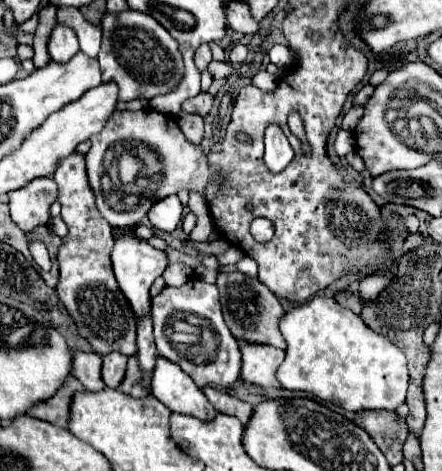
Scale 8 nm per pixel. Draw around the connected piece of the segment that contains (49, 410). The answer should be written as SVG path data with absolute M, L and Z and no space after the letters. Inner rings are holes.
M68 375L64 379L64 385L56 391L56 395L52 395L48 401L40 401L38 405L32 405L28 409L28 415L54 423L58 427L66 427L68 421L68 405L72 399L72 393L76 391L84 391L84 387L80 385L80 381L72 375Z

